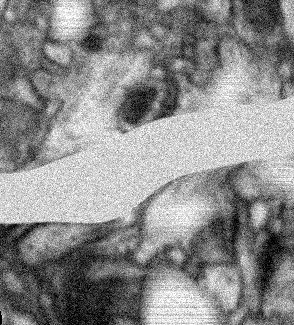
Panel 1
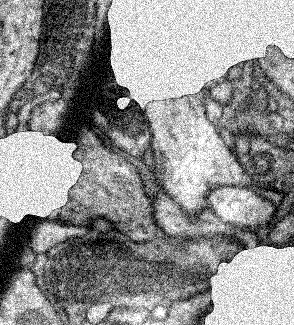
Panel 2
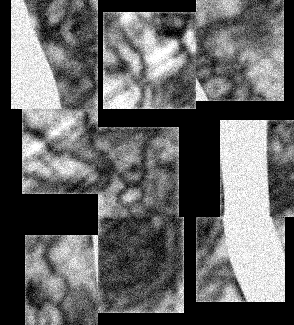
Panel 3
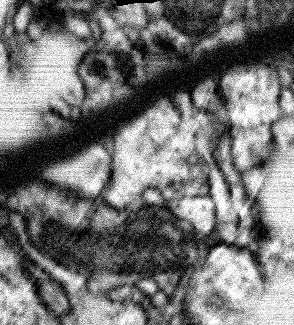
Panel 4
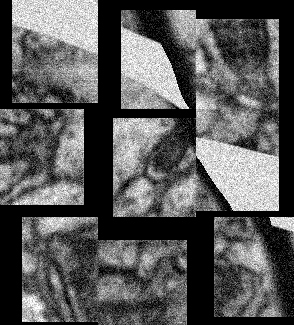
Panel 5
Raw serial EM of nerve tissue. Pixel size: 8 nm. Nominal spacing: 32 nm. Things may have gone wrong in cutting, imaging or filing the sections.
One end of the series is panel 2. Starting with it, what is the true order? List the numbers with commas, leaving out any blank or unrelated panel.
2, 4, 1, 5, 3

